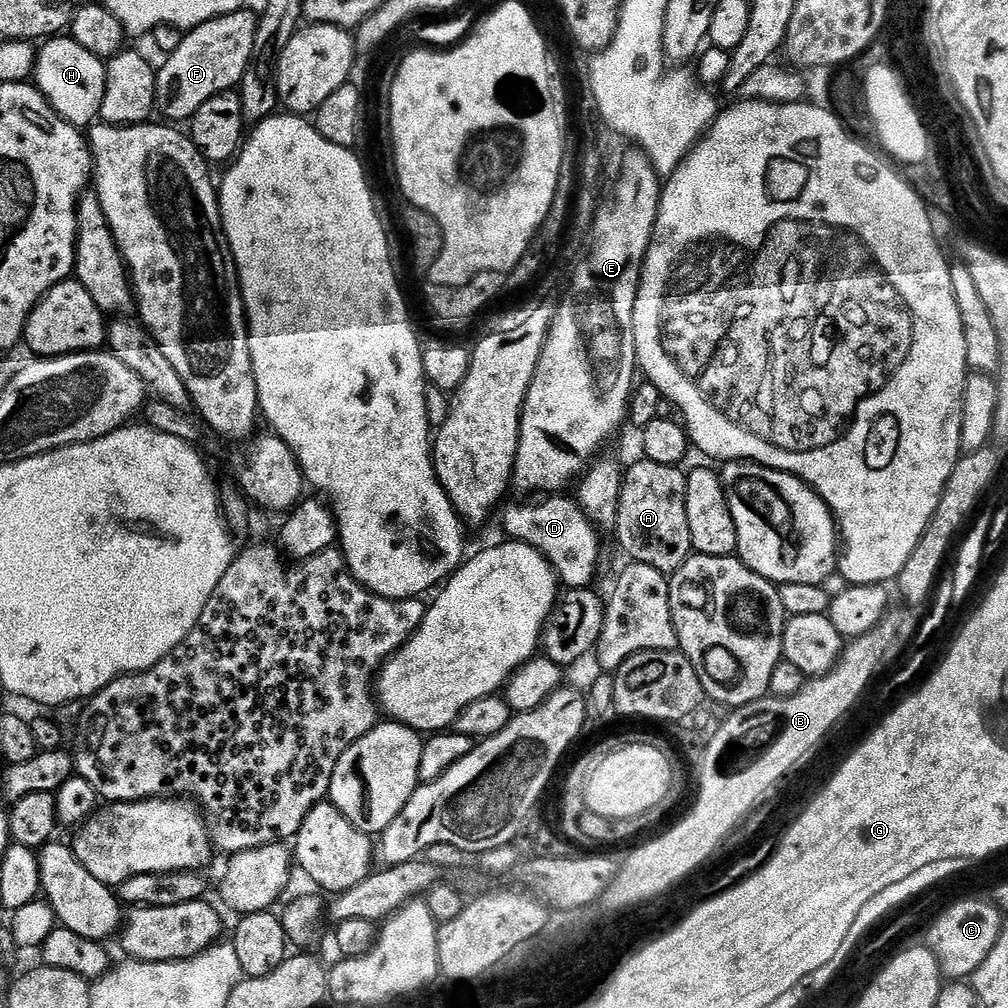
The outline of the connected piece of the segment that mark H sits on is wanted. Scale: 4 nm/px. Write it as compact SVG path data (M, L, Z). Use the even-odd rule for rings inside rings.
M57 34L45 39L39 45L36 58L36 71L34 73L35 87L40 89L41 94L50 102L50 106L66 122L70 122L81 130L97 123L102 110L102 98L106 94L106 64L98 59L90 50L78 46L78 42L68 34Z

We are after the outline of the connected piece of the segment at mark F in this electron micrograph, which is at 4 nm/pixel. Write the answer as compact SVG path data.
M241 10L238 12L227 12L224 16L216 16L213 20L208 20L205 24L200 24L197 28L191 29L187 33L188 36L172 53L168 56L168 61L164 65L159 65L156 74L156 108L161 112L163 119L168 122L180 122L176 120L191 121L192 115L198 110L198 106L202 106L202 102L210 102L210 98L214 98L214 94L222 94L223 92L233 91L239 85L240 80L246 74L246 66L250 62L250 53L254 51L254 34L256 33L256 22L258 19L257 13L249 10Z

